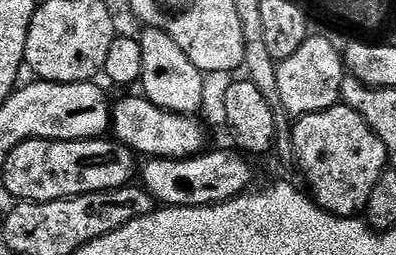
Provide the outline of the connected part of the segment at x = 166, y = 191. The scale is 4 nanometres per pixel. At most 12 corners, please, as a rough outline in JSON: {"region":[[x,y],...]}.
{"region":[[240,153],[151,158],[139,182],[154,203],[217,206],[250,189]]}

